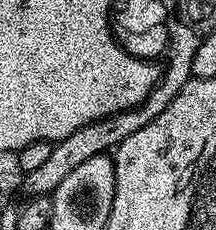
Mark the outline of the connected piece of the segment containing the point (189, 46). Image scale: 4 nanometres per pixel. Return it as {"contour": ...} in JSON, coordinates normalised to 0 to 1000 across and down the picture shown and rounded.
{"contour":[[[819,96],[815,109],[801,100],[787,122],[787,187],[769,222],[778,283],[755,283],[741,352],[685,430],[630,470],[417,530],[398,548],[380,548],[380,565],[343,565],[343,583],[324,583],[301,609],[255,613],[241,630],[231,691],[181,739],[139,739],[106,770],[111,817],[130,830],[125,848],[134,857],[236,852],[241,830],[269,809],[269,791],[287,791],[287,774],[306,774],[306,757],[329,757],[375,704],[398,704],[398,687],[514,665],[565,613],[602,600],[602,583],[620,583],[620,565],[657,565],[657,548],[676,548],[676,530],[713,530],[713,513],[731,513],[731,496],[750,496],[750,478],[769,478],[769,461],[787,461],[787,443],[806,443],[806,426],[824,426],[843,374],[861,374],[861,357],[894,343],[898,217],[917,217],[921,196],[926,157],[894,122],[833,96]]]}

